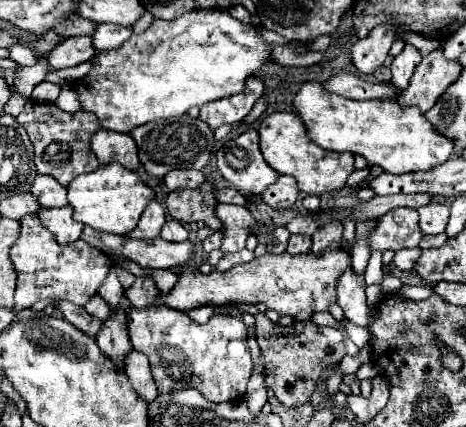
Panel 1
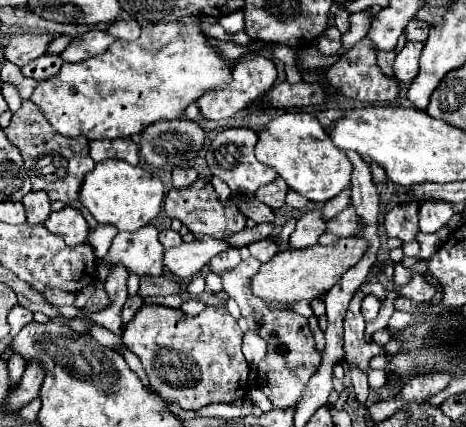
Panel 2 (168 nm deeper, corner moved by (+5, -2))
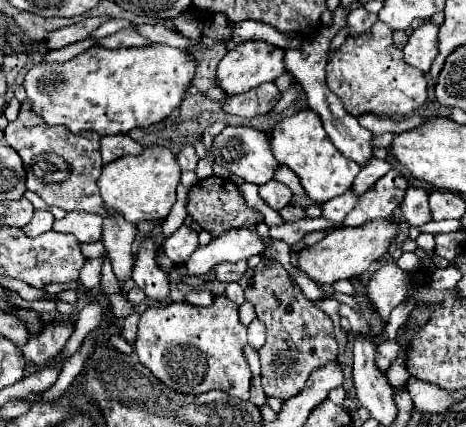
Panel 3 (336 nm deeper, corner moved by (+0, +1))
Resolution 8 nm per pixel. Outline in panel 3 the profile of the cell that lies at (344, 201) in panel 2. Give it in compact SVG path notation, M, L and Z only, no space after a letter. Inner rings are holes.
M371 157L371 159L363 165L361 173L357 175L357 179L355 179L355 183L353 183L355 191L357 191L359 195L363 195L363 193L365 193L367 189L371 189L371 187L375 185L375 181L379 181L387 171L391 171L391 163L387 163L385 159Z

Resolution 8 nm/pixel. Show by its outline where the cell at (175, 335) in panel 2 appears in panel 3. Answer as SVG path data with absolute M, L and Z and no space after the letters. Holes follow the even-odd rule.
M225 295L215 297L213 305L209 307L195 307L189 303L169 303L161 307L149 307L143 311L139 319L139 331L135 341L135 353L139 361L167 387L201 395L211 389L221 389L229 395L239 399L249 399L249 385L251 385L251 371L243 357L243 347L247 345L247 327L241 325L237 315L237 305L229 301Z

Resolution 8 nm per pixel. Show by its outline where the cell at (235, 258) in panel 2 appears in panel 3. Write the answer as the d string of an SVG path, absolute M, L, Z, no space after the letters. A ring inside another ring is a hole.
M219 263L219 267L215 267L215 275L219 281L223 283L231 283L231 281L239 281L247 271L247 263Z

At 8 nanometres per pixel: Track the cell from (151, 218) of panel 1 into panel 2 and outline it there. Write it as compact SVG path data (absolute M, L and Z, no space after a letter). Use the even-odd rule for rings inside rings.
M146 224L136 232L118 232L103 260L124 264L138 276L162 276L162 252L156 226Z

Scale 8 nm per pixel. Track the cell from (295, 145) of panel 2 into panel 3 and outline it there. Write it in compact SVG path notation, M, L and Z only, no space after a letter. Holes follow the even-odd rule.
M307 109L307 111L299 111L283 121L279 121L273 129L271 135L271 149L275 159L281 165L287 165L301 181L305 193L317 201L317 203L327 203L335 197L339 197L343 191L347 191L347 187L353 185L357 173L361 171L361 165L357 165L355 161L347 159L327 137L319 115L315 115L315 111Z

